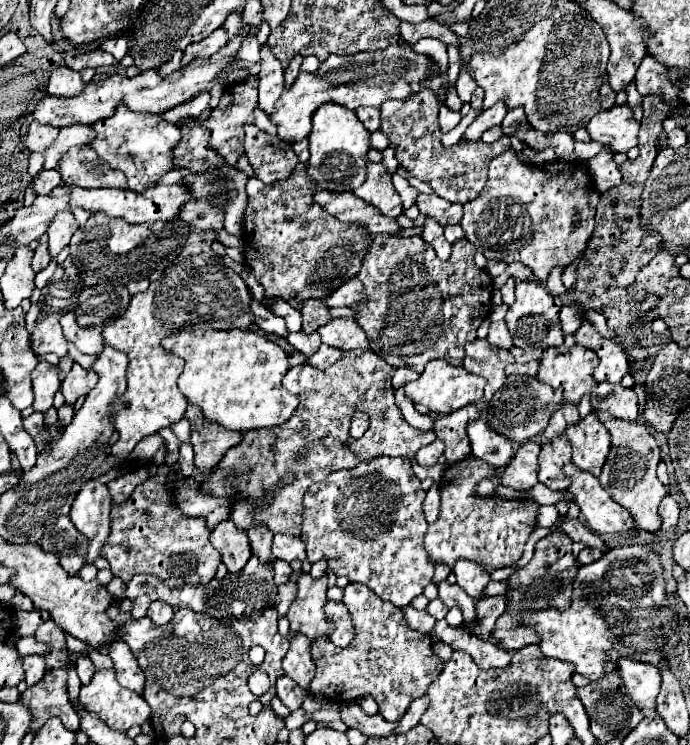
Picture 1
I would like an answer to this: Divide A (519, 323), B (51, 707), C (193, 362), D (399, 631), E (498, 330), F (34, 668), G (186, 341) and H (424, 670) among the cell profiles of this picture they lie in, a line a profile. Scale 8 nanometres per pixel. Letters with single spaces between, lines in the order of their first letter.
A
B
C G
D H
E
F

